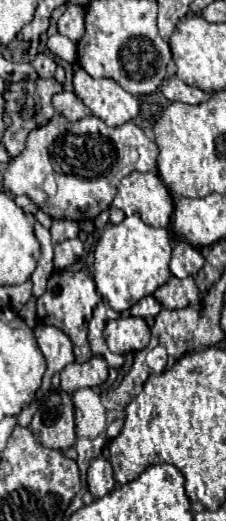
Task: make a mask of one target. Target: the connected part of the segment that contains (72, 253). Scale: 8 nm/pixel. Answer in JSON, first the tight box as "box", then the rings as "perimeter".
{"box":[54,239,84,271],"perimeter":[[[80,239],[62,241],[54,247],[54,271],[62,271],[64,267],[72,265],[84,253],[84,245]]]}

